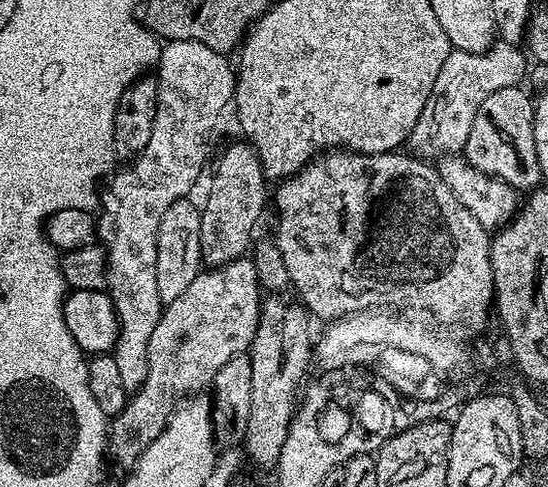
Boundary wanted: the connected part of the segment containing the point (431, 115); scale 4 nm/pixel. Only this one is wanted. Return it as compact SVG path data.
M502 40L493 43L486 53L467 53L461 49L453 49L448 54L446 63L442 63L442 71L438 71L434 91L426 107L422 107L418 123L414 123L406 142L407 148L424 159L439 159L444 154L459 154L466 139L470 139L470 127L474 127L474 115L478 115L482 99L494 95L494 91L502 87L514 87L525 80L525 54L520 54L520 51L517 46Z

